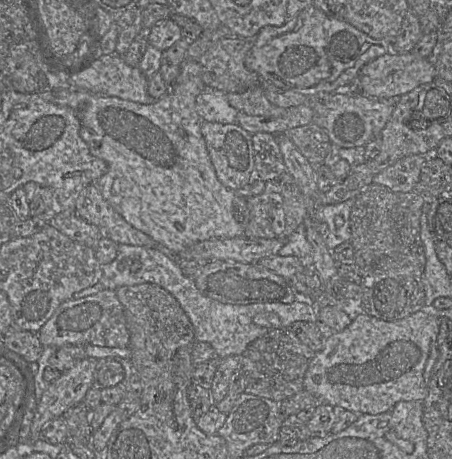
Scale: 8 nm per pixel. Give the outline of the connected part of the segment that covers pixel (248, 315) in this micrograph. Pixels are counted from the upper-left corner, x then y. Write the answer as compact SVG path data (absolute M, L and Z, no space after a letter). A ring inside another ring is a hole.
M121 244L118 245L116 258L109 264L102 266L102 277L100 283L105 289L116 291L121 286L134 286L143 283L156 284L168 291L179 302L182 309L189 317L195 333L197 342L209 343L220 359L229 356L241 356L248 345L256 339L267 334L270 330L266 327L256 325L253 318L262 312L273 312L278 315L281 328L290 327L294 322L315 321L319 323L315 303L309 296L299 296L292 303L268 302L253 303L249 305L231 305L220 303L203 295L196 287L194 278L185 276L179 266L179 261L168 251L160 246L147 248ZM125 260L124 269L119 269L119 264ZM129 260L139 260L140 268L133 272L128 262Z

